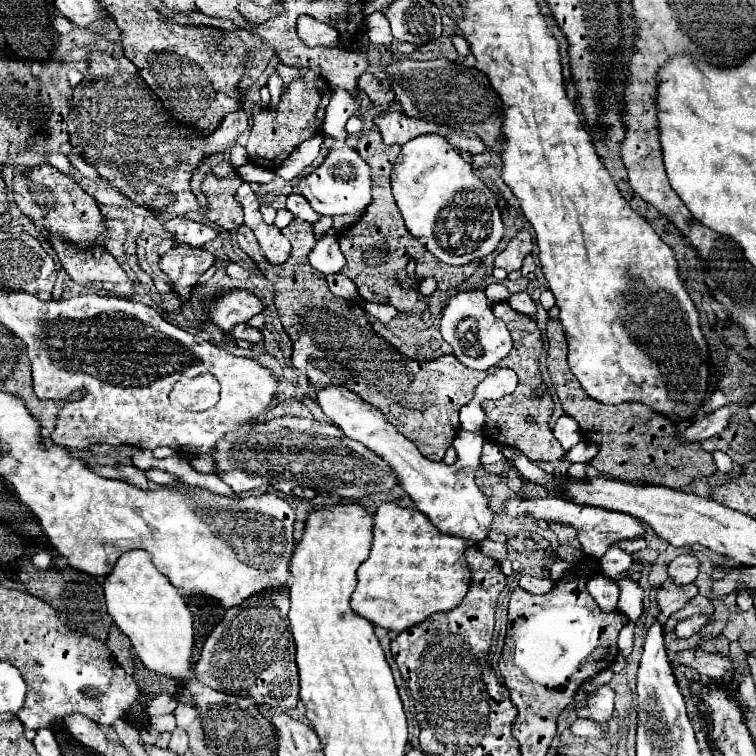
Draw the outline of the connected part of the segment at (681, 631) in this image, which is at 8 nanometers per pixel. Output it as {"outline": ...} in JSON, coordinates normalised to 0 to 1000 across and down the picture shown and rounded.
{"outline":[[[911,815],[909,820],[901,820],[896,828],[893,828],[893,839],[901,841],[901,844],[911,844],[917,839],[922,839],[925,833],[930,833],[935,825],[943,823],[943,815]]]}

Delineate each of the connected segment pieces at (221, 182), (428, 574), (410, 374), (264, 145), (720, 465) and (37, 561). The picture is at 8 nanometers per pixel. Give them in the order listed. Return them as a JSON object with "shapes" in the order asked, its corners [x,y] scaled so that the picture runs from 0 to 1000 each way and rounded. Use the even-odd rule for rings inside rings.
{"shapes":[[[[279,228],[271,230],[271,238],[266,241],[266,254],[276,262],[274,280],[269,283],[271,291],[284,294],[303,307],[321,296],[321,280],[311,265],[311,251],[316,249],[316,241],[319,238],[287,235]]],[[[504,667],[496,680],[491,733],[472,754],[475,772],[464,788],[464,807],[493,828],[528,839],[575,810],[607,802],[620,780],[620,751],[612,735],[618,722],[626,722],[626,717],[581,704],[549,672]]],[[[390,288],[380,302],[374,302],[374,312],[385,320],[382,344],[372,352],[358,352],[351,339],[345,339],[335,307],[327,299],[313,304],[316,328],[343,352],[345,362],[364,381],[361,402],[377,439],[388,452],[385,481],[406,495],[414,511],[425,513],[430,508],[446,508],[446,503],[440,503],[440,497],[446,497],[446,481],[440,481],[440,476],[456,476],[462,497],[451,497],[448,508],[456,508],[483,532],[501,540],[562,606],[583,611],[607,569],[610,537],[623,532],[628,511],[644,497],[644,492],[620,489],[599,468],[581,471],[575,476],[546,476],[533,471],[512,450],[496,442],[485,415],[472,399],[440,392],[430,368],[425,368],[425,360],[409,349],[406,336],[419,320],[414,296]],[[403,402],[451,402],[451,407],[403,407]],[[557,521],[567,521],[573,526],[538,529],[541,524]]],[[[409,90],[401,95],[401,103],[388,106],[377,116],[366,146],[356,148],[356,143],[337,143],[335,146],[335,169],[332,169],[324,194],[331,213],[340,220],[353,222],[353,225],[369,222],[374,217],[374,212],[398,188],[425,177],[425,164],[430,156],[430,143],[435,138],[435,130],[438,130],[435,111]]],[[[946,595],[946,598],[940,598],[940,603],[943,603],[943,611],[946,611],[951,624],[956,624],[956,627],[967,627],[970,624],[970,608],[959,598]]],[[[57,728],[45,734],[41,742],[48,751],[60,754],[67,749],[69,737],[69,730]]]]}

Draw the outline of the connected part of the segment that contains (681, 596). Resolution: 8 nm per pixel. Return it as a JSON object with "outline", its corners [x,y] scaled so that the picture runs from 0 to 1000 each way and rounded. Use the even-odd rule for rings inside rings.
{"outline":[[[880,767],[874,772],[874,778],[869,780],[869,802],[874,807],[877,817],[885,817],[890,810],[896,810],[898,804],[903,804],[917,788],[922,788],[922,775],[919,770],[909,772],[909,775],[896,775],[890,772],[890,767]]]}

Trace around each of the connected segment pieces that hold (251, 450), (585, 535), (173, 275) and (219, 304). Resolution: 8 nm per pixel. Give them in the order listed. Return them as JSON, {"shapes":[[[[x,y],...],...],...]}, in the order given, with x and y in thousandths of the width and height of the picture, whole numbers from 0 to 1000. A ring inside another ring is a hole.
{"shapes":[[[[366,550],[348,561],[324,561],[311,571],[300,571],[279,603],[287,630],[303,640],[311,653],[335,648],[337,643],[361,643],[374,651],[390,643],[406,643],[446,659],[478,661],[488,653],[515,651],[528,640],[522,624],[504,603],[462,582],[443,561],[414,553]]],[[[724,656],[724,659],[697,659],[697,661],[684,661],[684,659],[676,659],[665,667],[665,677],[671,683],[700,683],[700,685],[708,685],[708,688],[721,688],[721,690],[739,690],[739,693],[750,693],[750,696],[758,696],[763,704],[766,704],[766,717],[769,717],[769,725],[776,735],[787,735],[787,738],[795,738],[803,725],[819,714],[827,714],[827,712],[837,712],[843,706],[853,706],[851,701],[851,693],[845,688],[840,688],[837,683],[829,683],[829,680],[813,680],[813,677],[806,677],[806,675],[792,675],[792,672],[769,672],[769,667],[753,667],[753,661],[742,661],[742,659],[734,659],[734,656]]],[[[237,323],[221,331],[210,341],[210,354],[224,365],[226,386],[245,402],[253,394],[253,381],[261,376],[263,365],[279,352],[279,336],[269,328],[250,328]]],[[[306,384],[292,389],[290,394],[279,394],[271,399],[271,407],[279,418],[279,423],[298,439],[319,426],[327,426],[329,421],[348,413],[345,397],[324,384]]]]}

